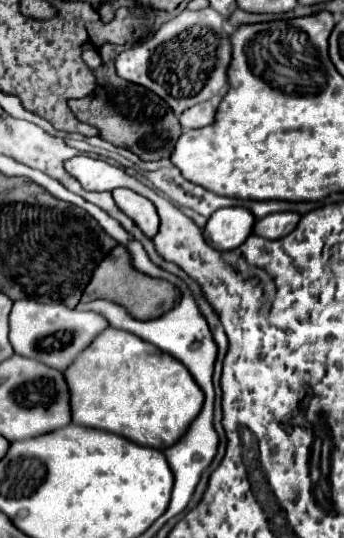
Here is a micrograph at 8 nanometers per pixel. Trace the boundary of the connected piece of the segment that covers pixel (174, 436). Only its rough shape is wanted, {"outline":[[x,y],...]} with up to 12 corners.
{"outline":[[101,331],[63,375],[71,421],[161,451],[203,391],[137,335]]}

